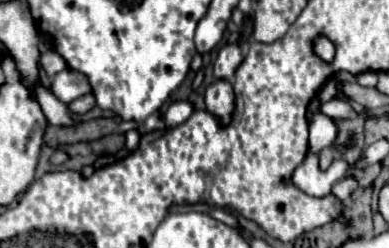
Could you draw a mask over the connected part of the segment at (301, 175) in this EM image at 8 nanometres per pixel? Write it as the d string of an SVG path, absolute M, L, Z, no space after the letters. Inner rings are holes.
M307 155L303 159L303 163L285 181L291 185L297 185L307 195L325 197L331 193L333 183L337 179L341 179L347 169L349 169L349 165L343 159L335 159L327 171L321 171L317 155Z

